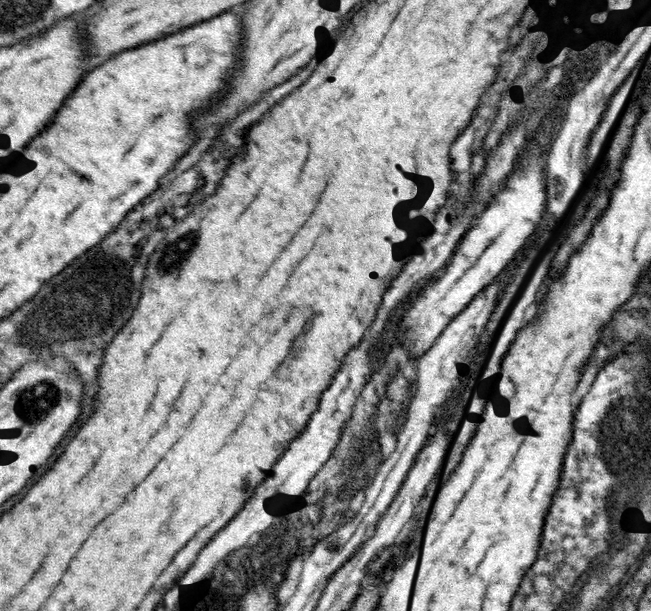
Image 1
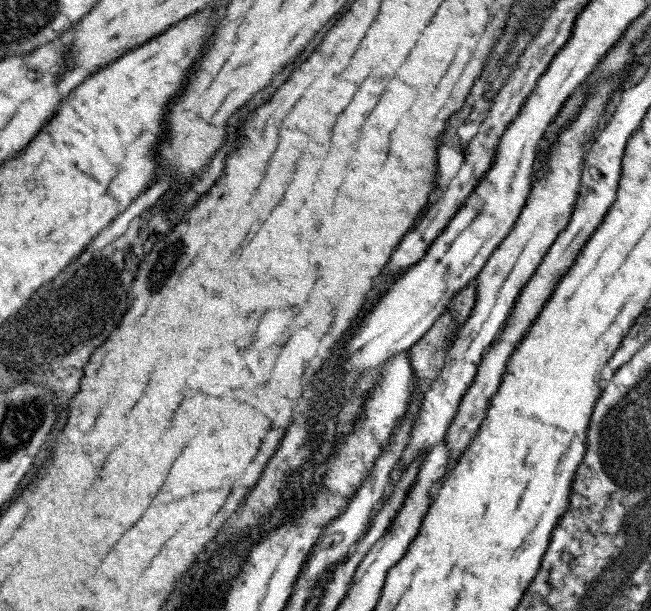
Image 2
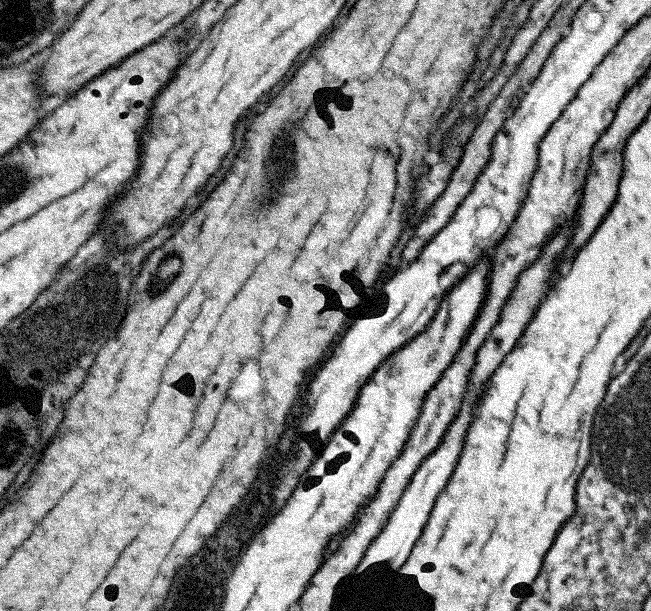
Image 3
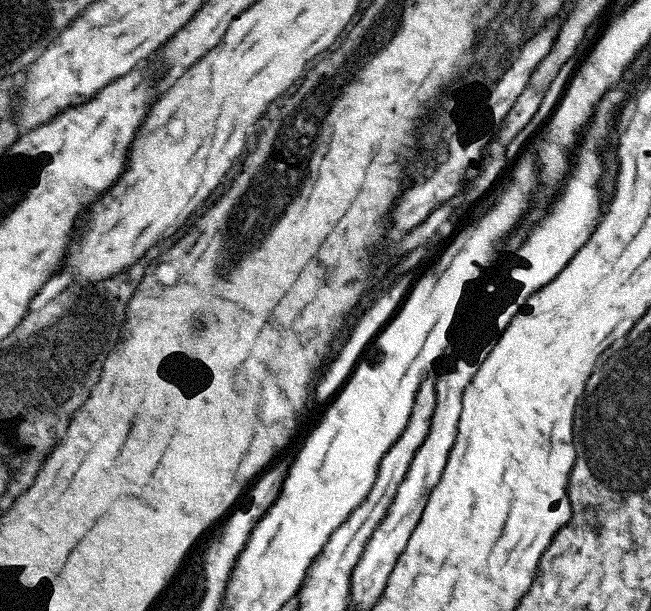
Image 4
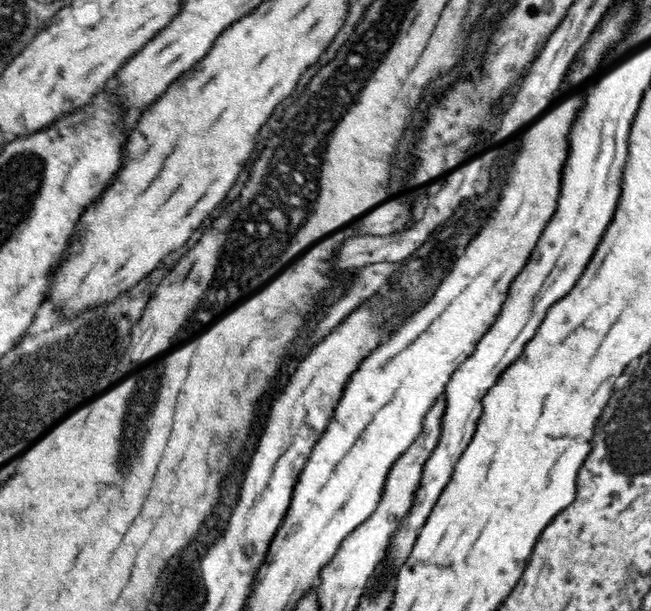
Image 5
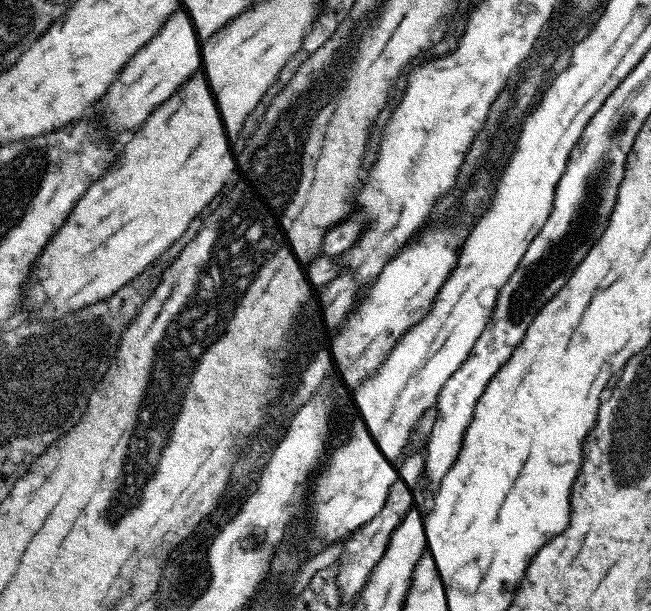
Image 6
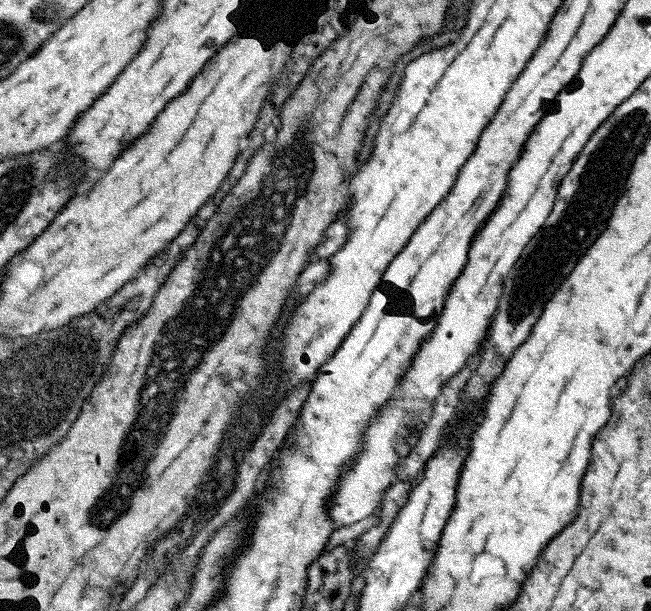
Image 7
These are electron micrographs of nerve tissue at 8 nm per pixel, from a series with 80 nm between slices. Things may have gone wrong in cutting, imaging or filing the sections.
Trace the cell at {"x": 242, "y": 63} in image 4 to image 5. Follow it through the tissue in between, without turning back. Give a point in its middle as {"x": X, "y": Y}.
{"x": 187, "y": 155}

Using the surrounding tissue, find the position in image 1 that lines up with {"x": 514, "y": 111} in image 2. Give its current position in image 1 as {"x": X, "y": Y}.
{"x": 525, "y": 115}

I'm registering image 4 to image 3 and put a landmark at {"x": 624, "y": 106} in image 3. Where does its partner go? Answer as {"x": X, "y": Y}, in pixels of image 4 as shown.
{"x": 609, "y": 105}

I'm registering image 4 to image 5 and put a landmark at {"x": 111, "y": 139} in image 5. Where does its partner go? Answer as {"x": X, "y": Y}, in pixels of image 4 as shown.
{"x": 113, "y": 139}

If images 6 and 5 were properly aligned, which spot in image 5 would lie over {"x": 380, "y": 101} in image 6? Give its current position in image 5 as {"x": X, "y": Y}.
{"x": 394, "y": 117}

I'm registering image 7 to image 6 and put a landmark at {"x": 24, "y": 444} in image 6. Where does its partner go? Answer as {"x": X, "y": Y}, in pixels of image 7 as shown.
{"x": 14, "y": 448}

